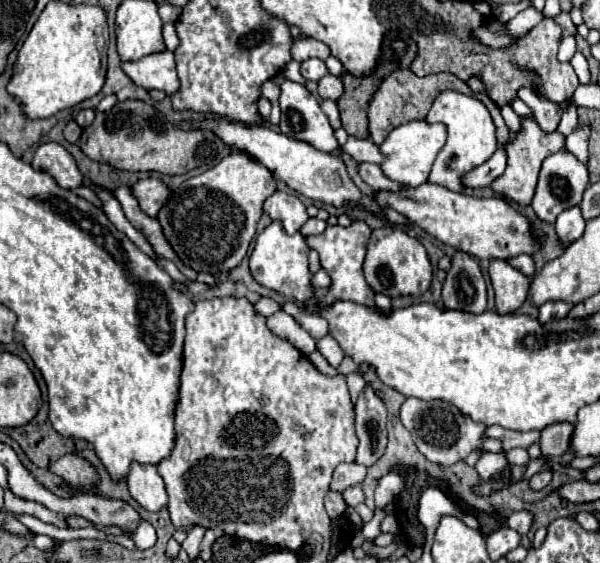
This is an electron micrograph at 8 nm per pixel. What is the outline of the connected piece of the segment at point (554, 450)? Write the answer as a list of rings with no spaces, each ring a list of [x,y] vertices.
[[[554,423],[548,425],[542,433],[540,433],[540,447],[542,447],[542,455],[548,457],[558,457],[570,451],[570,435],[572,435],[574,425],[572,423]]]

